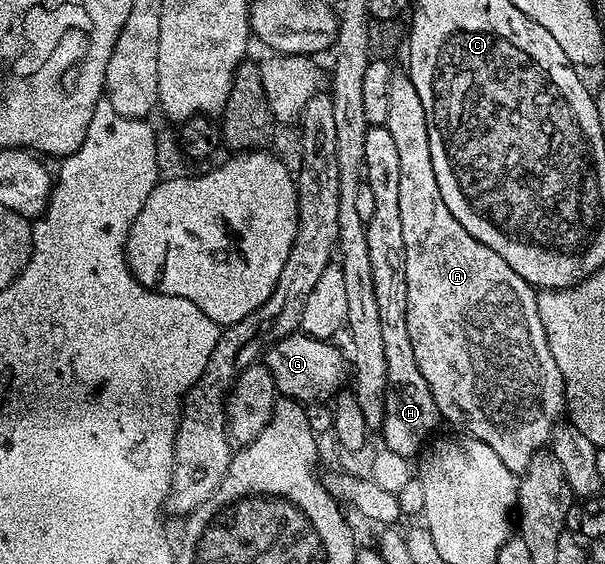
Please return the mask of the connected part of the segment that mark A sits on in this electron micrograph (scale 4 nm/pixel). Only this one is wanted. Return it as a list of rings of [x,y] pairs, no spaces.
[[[396,70],[392,73],[390,86],[390,111],[386,113],[383,127],[390,130],[398,150],[398,206],[402,217],[402,242],[406,246],[406,330],[410,334],[410,346],[414,346],[414,362],[426,378],[426,386],[430,386],[430,394],[438,406],[441,417],[453,424],[453,429],[478,438],[502,458],[502,462],[511,472],[522,474],[530,466],[537,452],[551,441],[553,431],[561,423],[566,412],[564,402],[564,379],[558,370],[558,362],[554,362],[554,354],[550,354],[550,342],[546,342],[546,330],[542,326],[542,318],[538,318],[537,289],[527,284],[499,254],[494,254],[490,246],[482,246],[478,238],[470,238],[470,233],[450,214],[449,207],[442,200],[442,190],[438,190],[438,178],[434,174],[434,162],[430,162],[430,130],[426,126],[426,110],[422,106],[422,98],[418,98],[418,90],[414,90],[414,82],[407,71]]]

